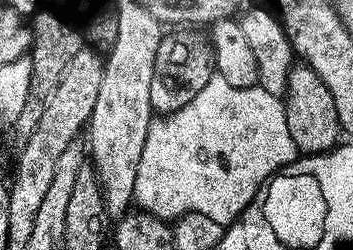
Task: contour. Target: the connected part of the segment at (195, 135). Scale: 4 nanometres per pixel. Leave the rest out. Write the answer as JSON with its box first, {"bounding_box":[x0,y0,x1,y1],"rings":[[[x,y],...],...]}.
{"bounding_box":[135,74,297,222],"rings":[[[218,74],[212,75],[210,82],[181,110],[170,114],[160,115],[152,119],[149,126],[149,134],[145,138],[145,150],[141,150],[141,162],[137,166],[137,186],[135,187],[135,204],[144,212],[151,212],[157,218],[168,222],[174,222],[179,217],[196,212],[197,214],[207,214],[209,218],[220,222],[234,222],[239,219],[240,214],[251,204],[251,197],[257,194],[259,187],[265,181],[271,179],[279,169],[291,164],[297,158],[297,149],[293,142],[293,137],[289,135],[289,122],[285,122],[285,110],[283,100],[280,97],[269,94],[264,88],[258,86],[253,88],[238,88],[229,86],[225,78]]]}

